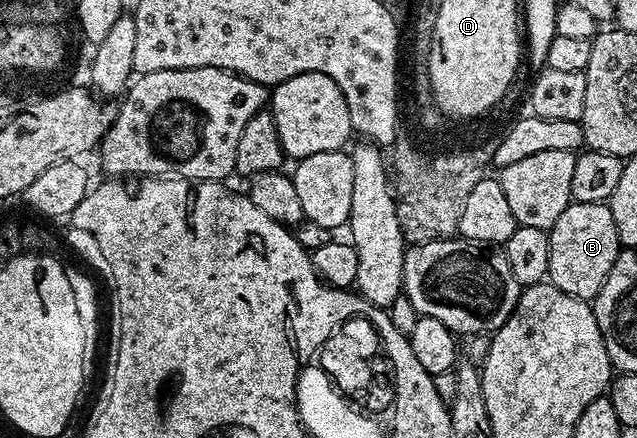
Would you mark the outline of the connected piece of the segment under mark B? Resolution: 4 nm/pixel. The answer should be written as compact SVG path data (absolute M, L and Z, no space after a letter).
M609 202L570 204L556 217L556 225L550 228L550 248L548 249L549 282L556 289L577 299L592 301L604 289L612 265L620 250L616 217L612 217Z

